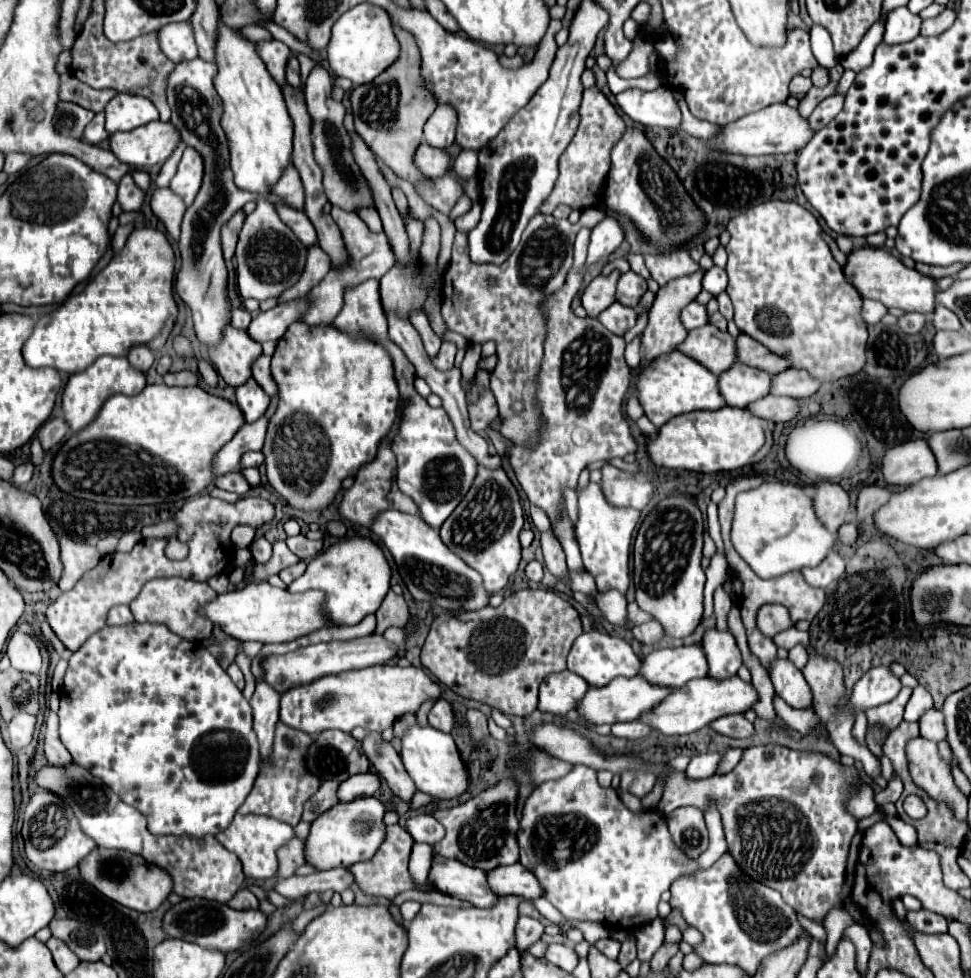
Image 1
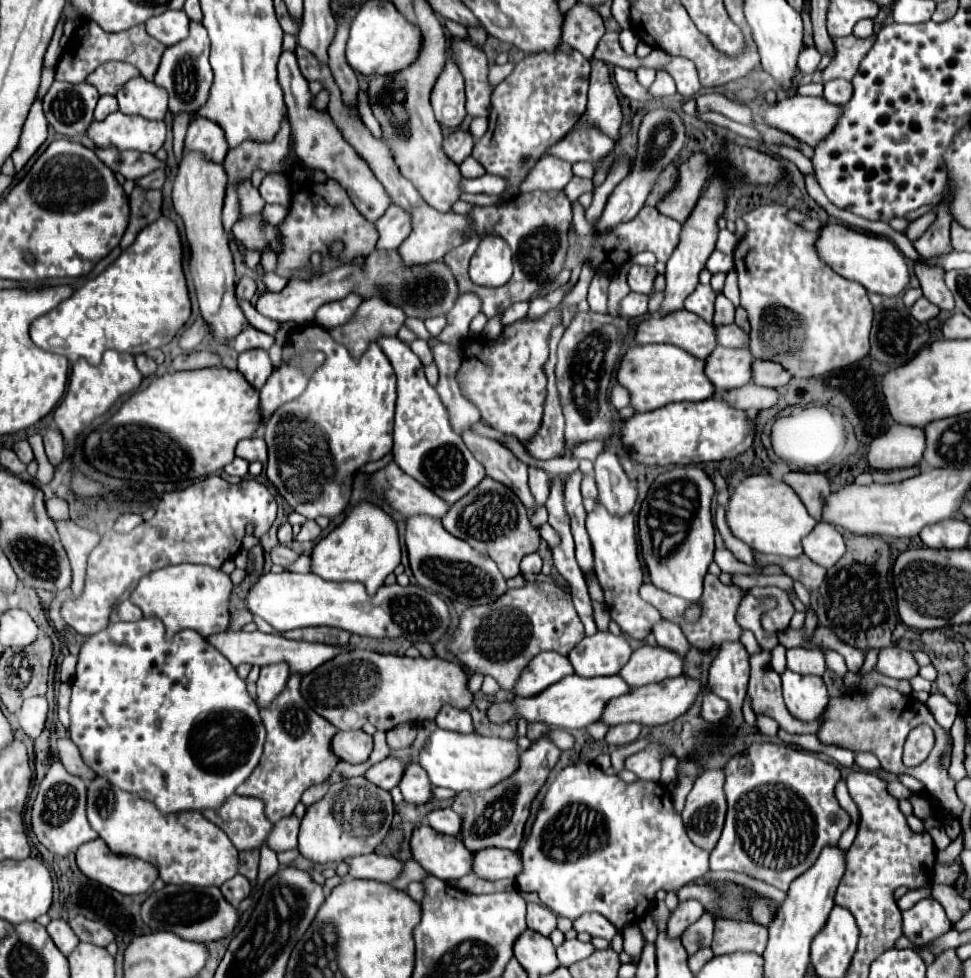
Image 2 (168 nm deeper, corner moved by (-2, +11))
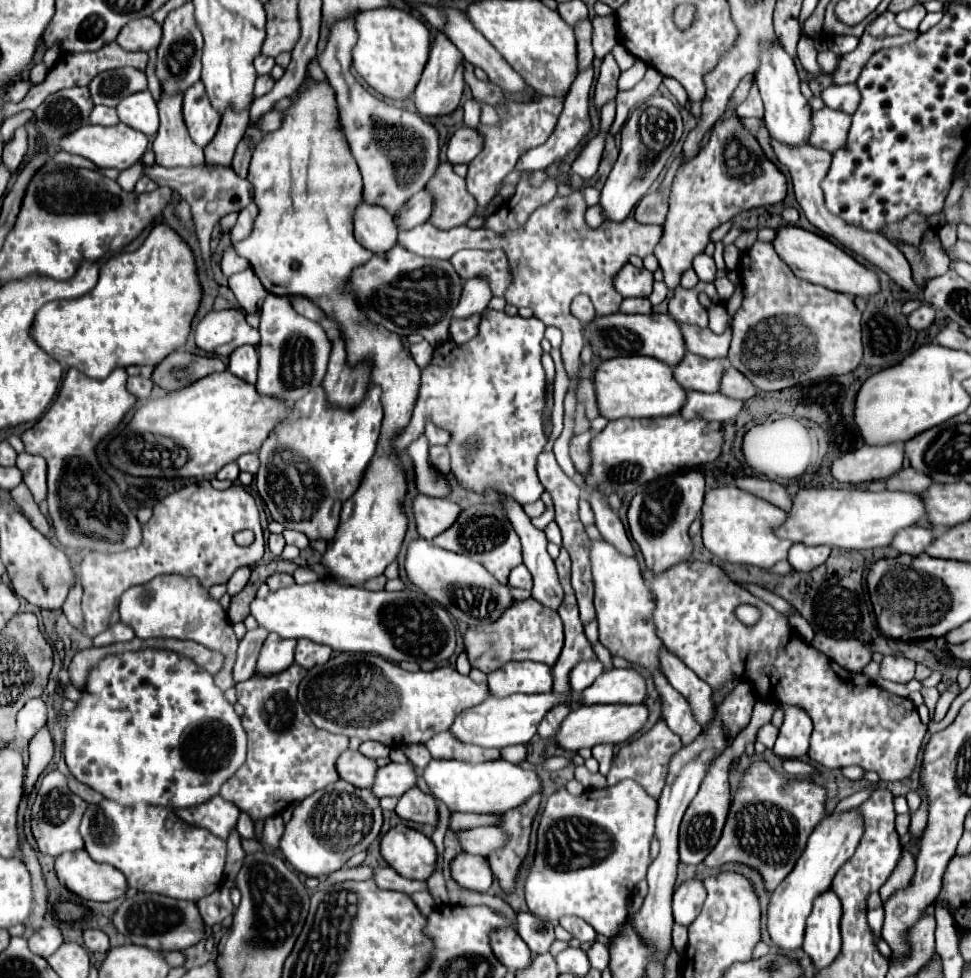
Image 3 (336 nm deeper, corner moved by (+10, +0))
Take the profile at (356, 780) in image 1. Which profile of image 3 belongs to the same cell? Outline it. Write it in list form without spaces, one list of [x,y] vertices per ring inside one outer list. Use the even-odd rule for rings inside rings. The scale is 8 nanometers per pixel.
[[[389,763],[377,769],[377,777],[375,777],[371,791],[377,799],[401,797],[409,787],[415,787],[415,781],[417,781],[417,773],[413,765]]]

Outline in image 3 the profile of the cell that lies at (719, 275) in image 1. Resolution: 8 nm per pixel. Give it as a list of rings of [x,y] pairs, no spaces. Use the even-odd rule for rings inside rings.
[[[701,253],[701,255],[695,257],[693,269],[695,269],[695,273],[697,273],[697,277],[699,277],[701,281],[713,281],[715,271],[717,271],[713,257],[707,257],[705,253]]]

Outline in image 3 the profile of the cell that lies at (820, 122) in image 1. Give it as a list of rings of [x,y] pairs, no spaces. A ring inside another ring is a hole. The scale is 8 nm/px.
[[[831,85],[821,93],[821,99],[825,101],[825,105],[829,109],[853,113],[859,103],[859,91],[857,91],[857,85],[849,85],[849,87],[833,87]]]

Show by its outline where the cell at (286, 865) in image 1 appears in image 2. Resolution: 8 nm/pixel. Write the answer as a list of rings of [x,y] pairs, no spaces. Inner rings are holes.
[[[295,814],[275,822],[273,832],[269,834],[269,840],[267,840],[269,848],[273,848],[275,852],[297,848],[297,832],[299,832],[299,820]]]

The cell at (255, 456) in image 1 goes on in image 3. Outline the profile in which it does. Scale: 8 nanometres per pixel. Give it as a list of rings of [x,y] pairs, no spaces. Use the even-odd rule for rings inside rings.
[[[257,453],[241,455],[241,457],[237,459],[237,465],[239,465],[241,471],[249,471],[251,475],[255,475],[257,469],[259,469],[259,457],[257,457]]]

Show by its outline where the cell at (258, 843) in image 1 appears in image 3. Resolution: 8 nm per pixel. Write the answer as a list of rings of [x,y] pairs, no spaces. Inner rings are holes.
[[[219,795],[213,797],[209,803],[191,809],[191,813],[197,827],[207,829],[209,833],[225,841],[229,839],[231,831],[237,827],[237,819],[239,819],[239,809],[233,803],[221,799]]]

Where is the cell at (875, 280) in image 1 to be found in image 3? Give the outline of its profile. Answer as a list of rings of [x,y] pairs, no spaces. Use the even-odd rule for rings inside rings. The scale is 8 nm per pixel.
[[[783,225],[777,229],[777,237],[773,245],[775,245],[775,251],[781,255],[781,259],[785,259],[785,263],[793,269],[793,273],[809,283],[823,285],[827,289],[847,293],[853,297],[863,297],[863,299],[869,299],[881,291],[879,275],[873,269],[855,261],[841,247],[837,247],[835,243],[831,243],[829,239],[817,233],[811,233],[797,225]]]

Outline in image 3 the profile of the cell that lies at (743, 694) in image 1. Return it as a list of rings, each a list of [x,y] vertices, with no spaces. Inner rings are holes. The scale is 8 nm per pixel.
[[[593,703],[593,705],[585,705],[579,707],[577,711],[571,711],[557,735],[557,741],[561,743],[563,749],[575,753],[583,747],[593,747],[599,743],[623,743],[629,737],[633,737],[637,731],[643,729],[643,725],[647,723],[649,717],[649,709],[645,703]]]

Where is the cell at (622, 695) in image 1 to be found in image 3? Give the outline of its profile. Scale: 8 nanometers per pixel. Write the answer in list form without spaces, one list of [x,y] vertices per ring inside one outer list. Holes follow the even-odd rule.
[[[541,693],[541,695],[509,695],[505,699],[493,699],[487,697],[483,703],[465,709],[461,715],[457,715],[453,723],[453,735],[465,743],[473,743],[479,747],[507,747],[507,745],[517,745],[517,743],[527,743],[535,733],[545,715],[557,707],[557,705],[567,705],[569,709],[577,709],[583,705],[581,693]]]

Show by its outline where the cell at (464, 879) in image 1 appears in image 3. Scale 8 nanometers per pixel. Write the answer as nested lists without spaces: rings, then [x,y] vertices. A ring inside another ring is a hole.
[[[411,827],[389,829],[381,839],[381,855],[399,875],[409,879],[427,881],[435,873],[437,849],[433,841]]]

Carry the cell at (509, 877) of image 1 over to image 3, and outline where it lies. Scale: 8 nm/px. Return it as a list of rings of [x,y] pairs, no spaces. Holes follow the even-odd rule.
[[[459,853],[451,863],[451,875],[461,887],[473,891],[487,891],[493,883],[493,871],[481,855]]]

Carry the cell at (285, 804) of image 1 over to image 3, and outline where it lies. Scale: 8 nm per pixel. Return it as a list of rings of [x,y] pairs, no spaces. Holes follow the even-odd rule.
[[[293,663],[273,679],[249,679],[237,685],[239,703],[245,707],[243,727],[249,737],[245,765],[221,787],[221,797],[245,811],[255,823],[279,815],[289,803],[303,801],[315,791],[339,781],[335,761],[347,749],[345,735],[333,735],[313,727],[297,701],[297,687],[305,669]]]

